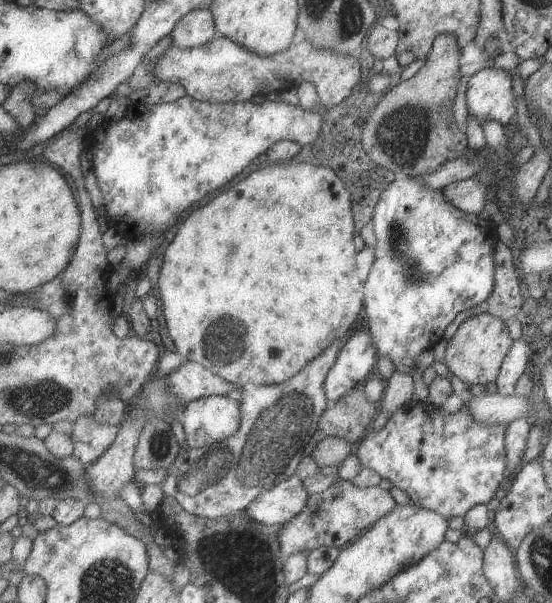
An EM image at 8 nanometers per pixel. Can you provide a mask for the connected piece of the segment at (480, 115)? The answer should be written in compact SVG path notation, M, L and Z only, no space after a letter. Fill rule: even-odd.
M484 67L467 79L467 113L477 121L497 121L501 126L514 120L515 107L511 72Z

